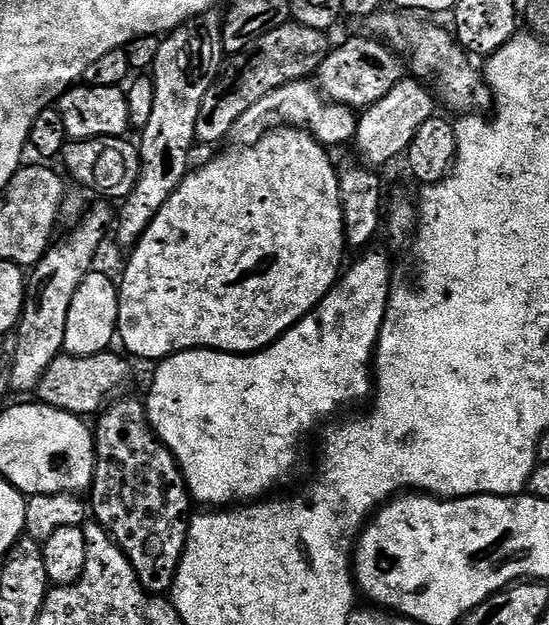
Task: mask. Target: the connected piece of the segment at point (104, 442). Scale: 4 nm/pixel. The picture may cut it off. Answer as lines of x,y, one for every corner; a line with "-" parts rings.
132,397
115,401
99,414
100,422
94,425
96,475
92,479
90,490
90,513
96,516
93,517
95,524
101,525
107,533
111,533
112,540
128,556
128,562
136,572
140,586
153,595
164,595
172,588
180,556
184,553
184,541
188,538
190,520
190,498
184,488
184,477
180,474
179,465
172,458
171,451
165,448
156,436
152,424
148,421
145,402
135,401

